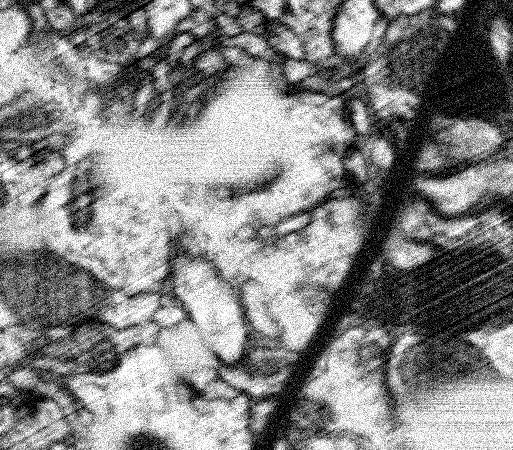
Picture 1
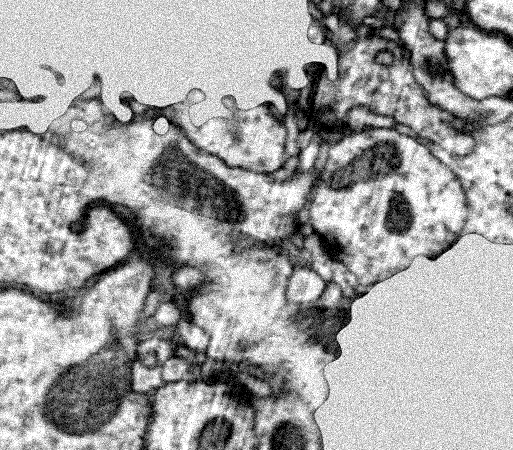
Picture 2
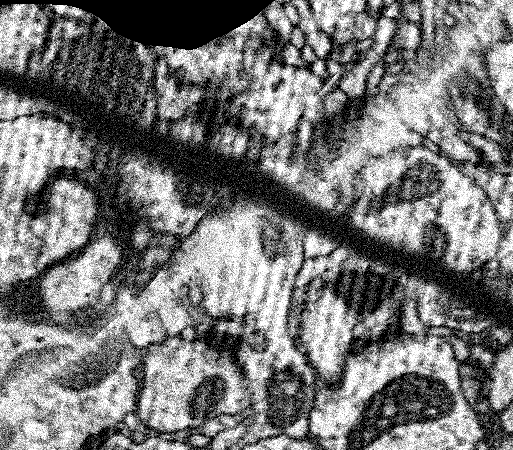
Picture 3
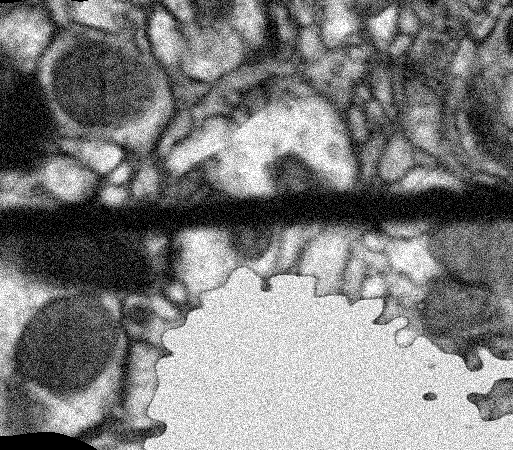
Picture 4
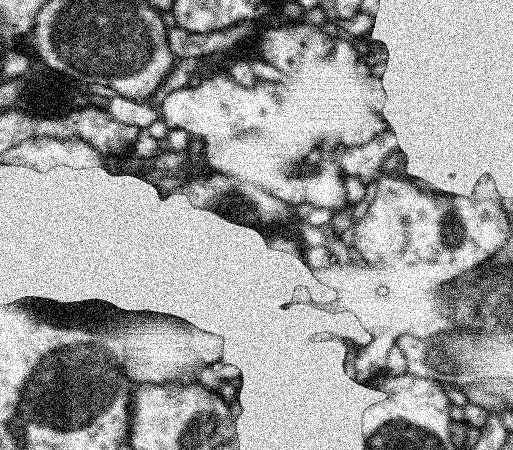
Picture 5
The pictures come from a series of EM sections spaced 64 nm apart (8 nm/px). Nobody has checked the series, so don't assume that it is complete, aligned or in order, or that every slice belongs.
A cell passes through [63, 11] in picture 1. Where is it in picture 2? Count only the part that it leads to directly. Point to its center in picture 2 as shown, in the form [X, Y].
[436, 8]

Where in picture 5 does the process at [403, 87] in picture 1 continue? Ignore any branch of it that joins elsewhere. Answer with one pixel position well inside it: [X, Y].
[105, 35]

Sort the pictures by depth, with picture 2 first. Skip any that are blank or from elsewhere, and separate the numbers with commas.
2, 3, 5, 4, 1

